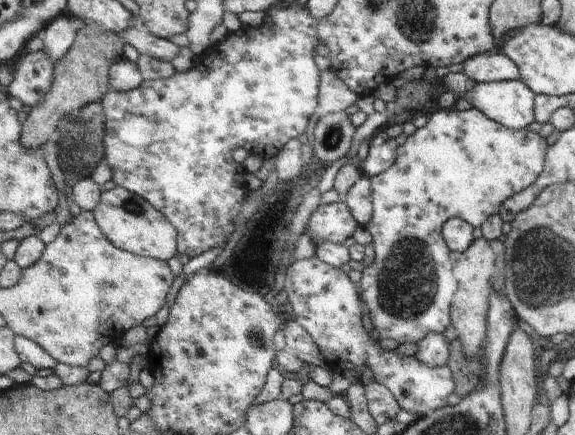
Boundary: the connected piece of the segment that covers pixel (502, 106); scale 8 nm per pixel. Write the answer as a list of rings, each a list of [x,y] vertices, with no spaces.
[[[522,80],[475,83],[475,86],[466,94],[458,94],[459,98],[466,97],[473,107],[488,115],[489,118],[513,130],[526,129],[531,122],[536,121],[536,95],[536,92],[531,90]]]

